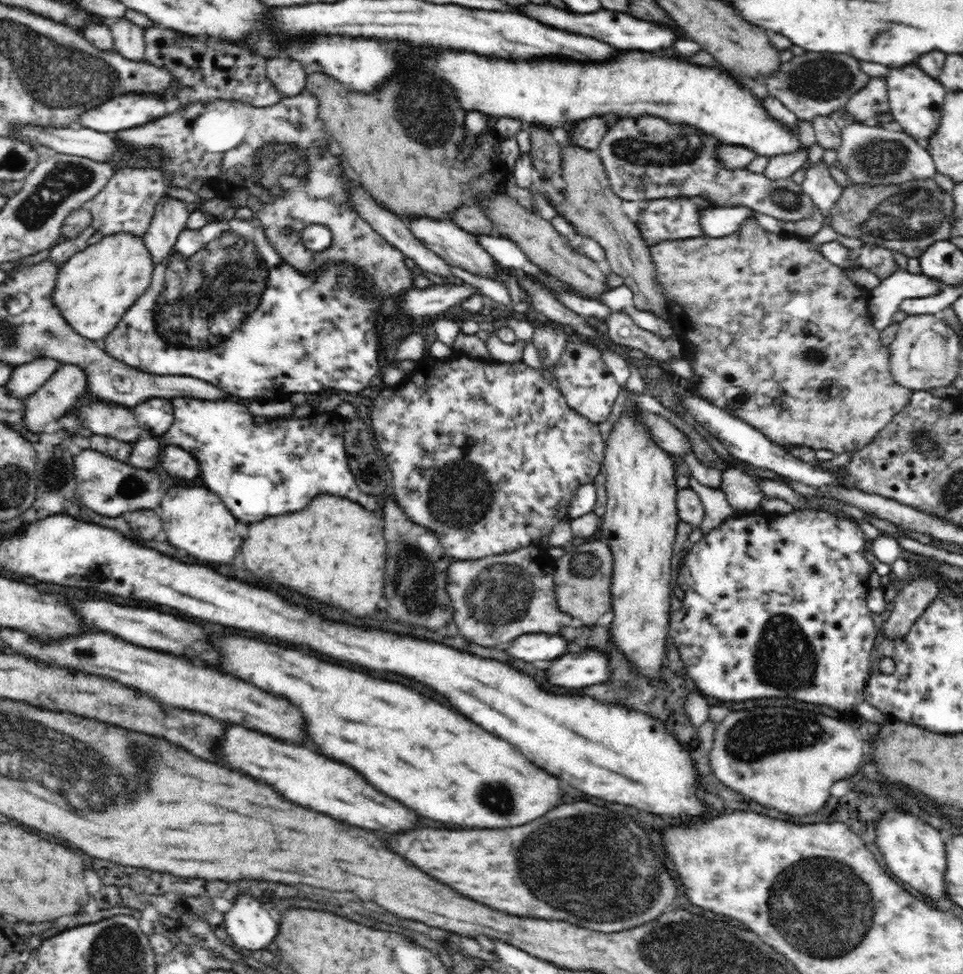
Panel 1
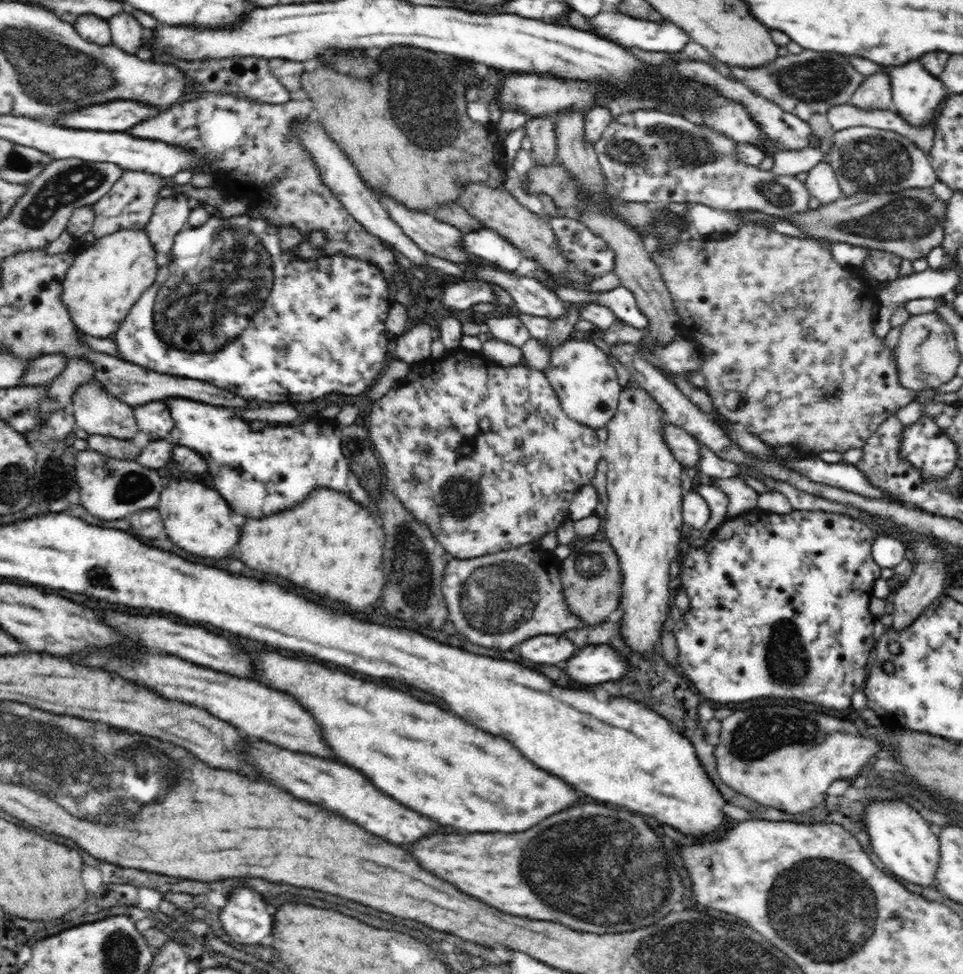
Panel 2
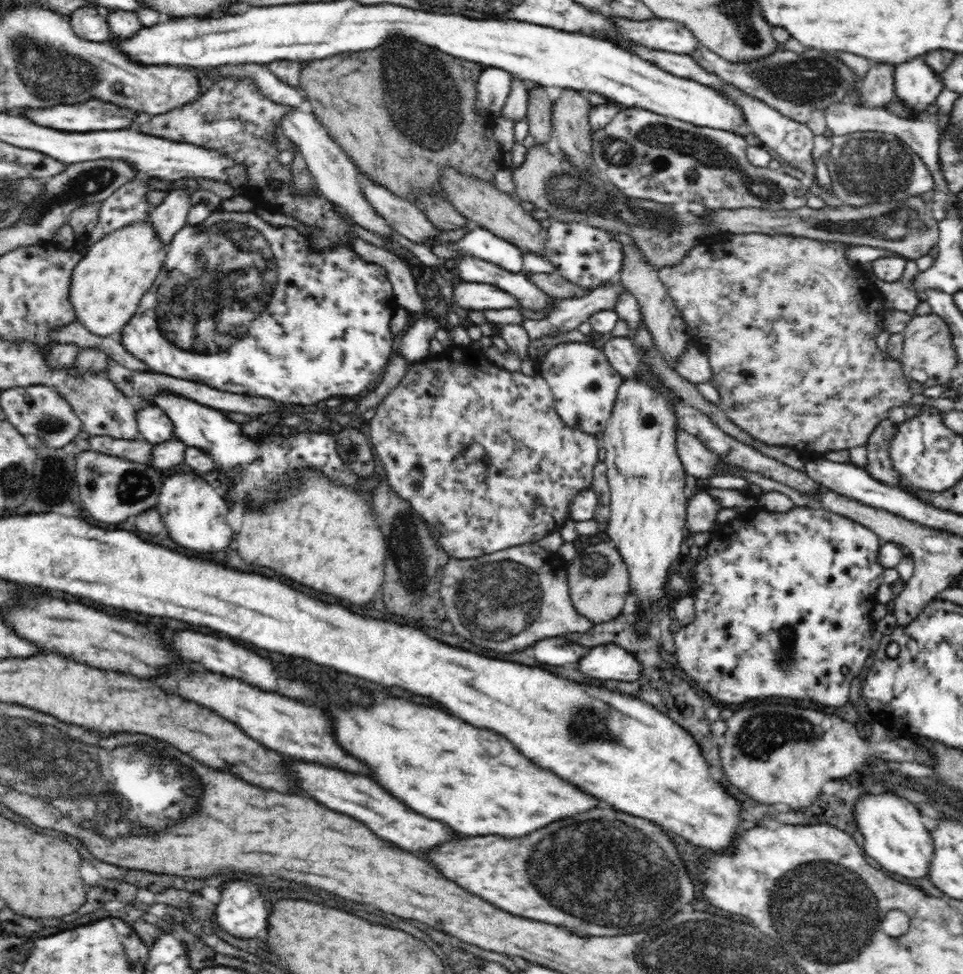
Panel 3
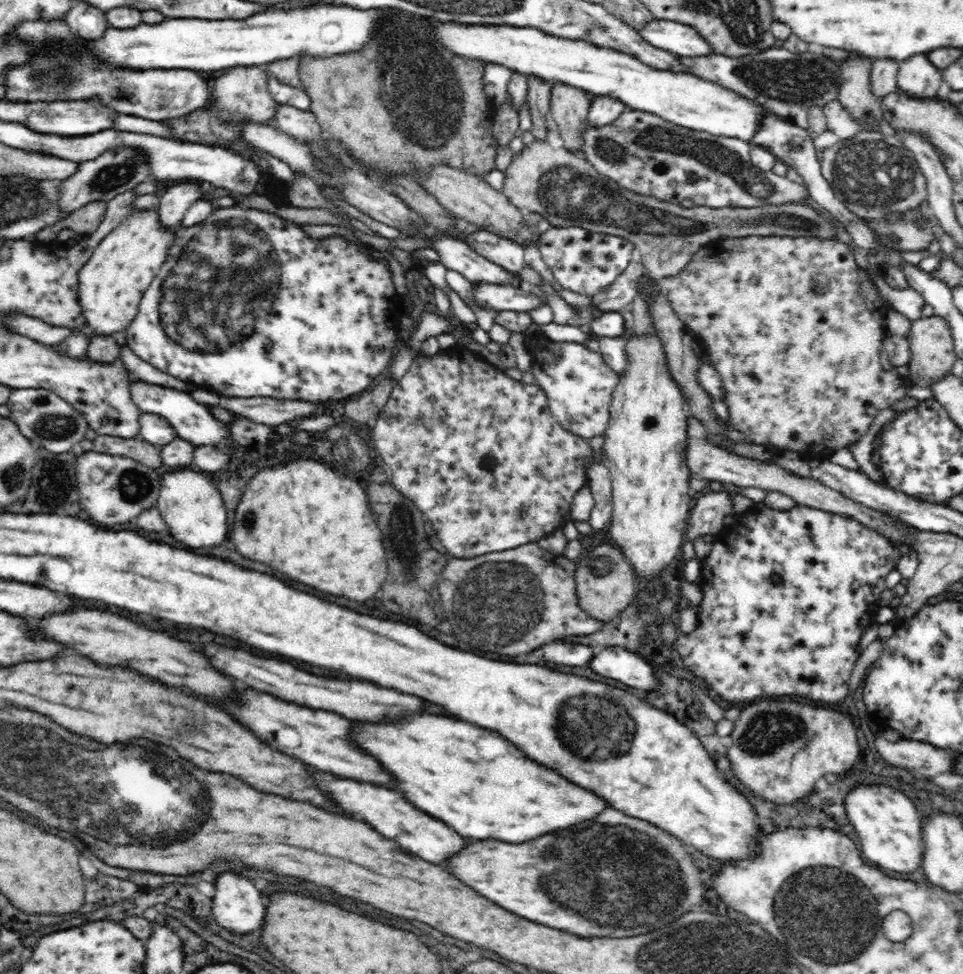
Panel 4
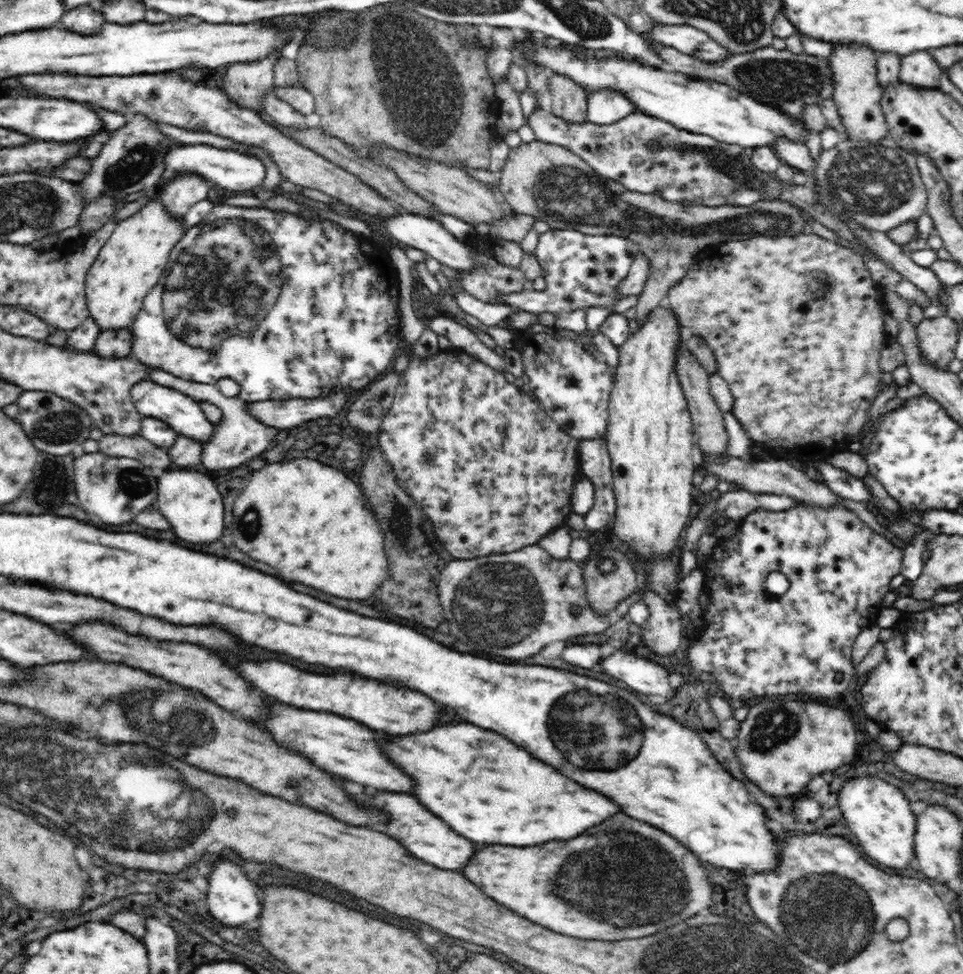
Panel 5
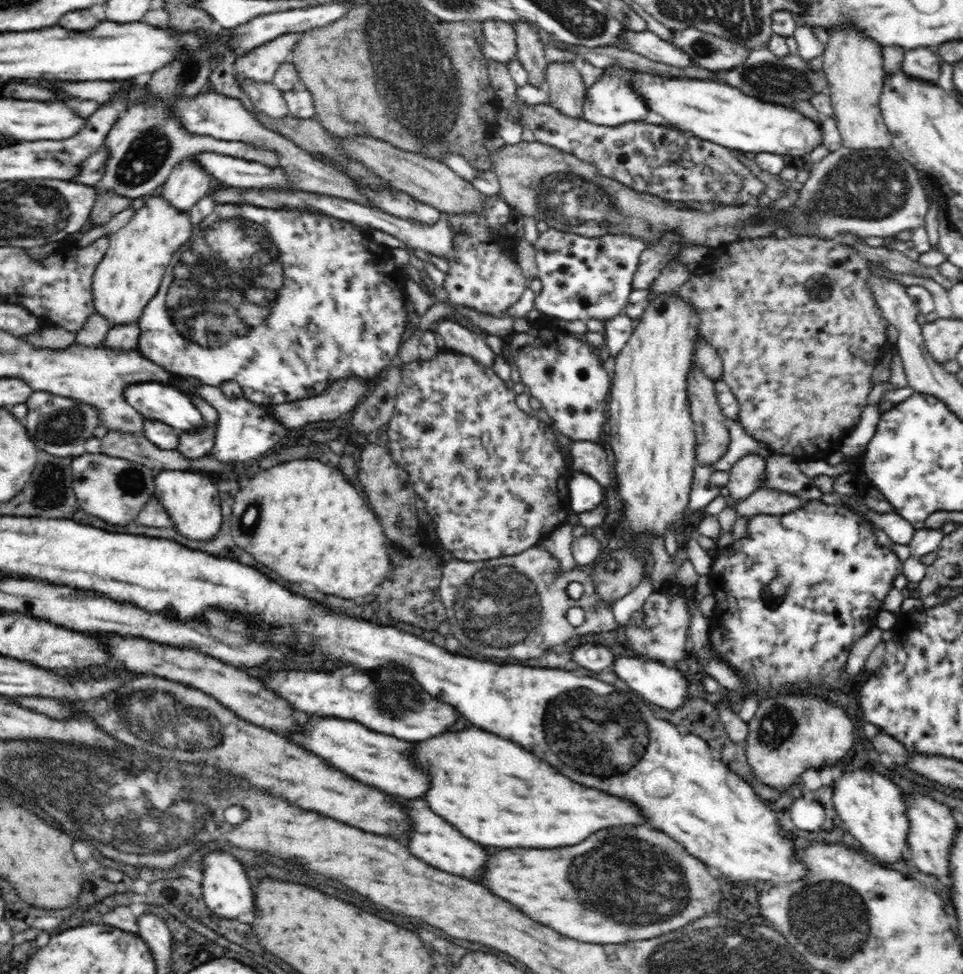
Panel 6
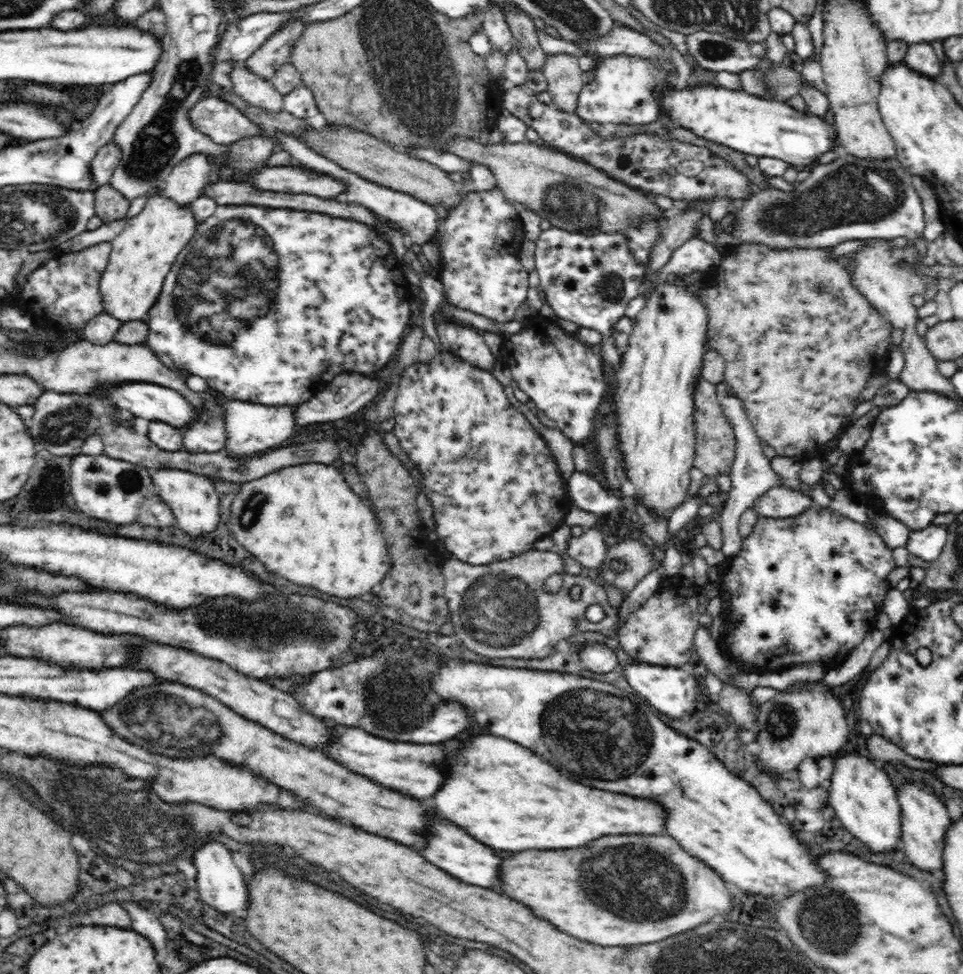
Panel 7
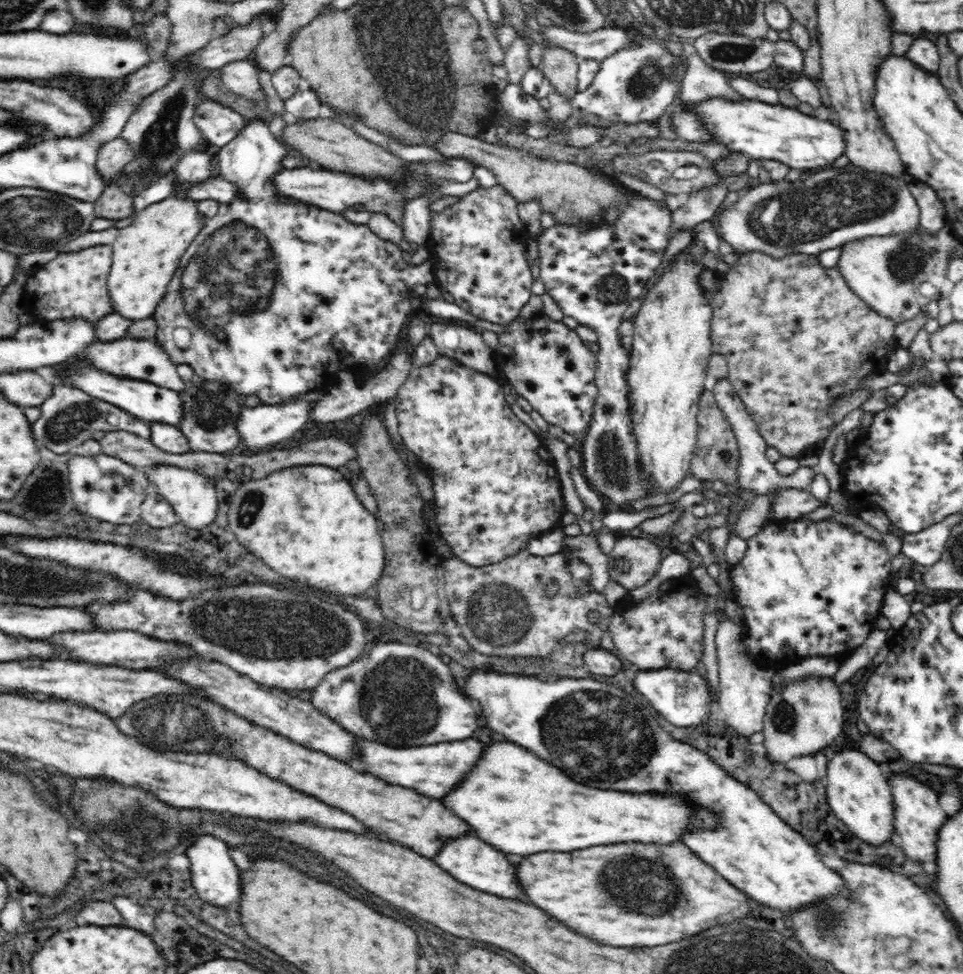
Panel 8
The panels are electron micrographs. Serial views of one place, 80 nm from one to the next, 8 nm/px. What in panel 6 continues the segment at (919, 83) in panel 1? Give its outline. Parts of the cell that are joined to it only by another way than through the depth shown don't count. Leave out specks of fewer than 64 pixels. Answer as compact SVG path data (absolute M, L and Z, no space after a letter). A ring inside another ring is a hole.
M914 48L904 54L901 69L912 79L936 84L940 76L940 60L930 48Z

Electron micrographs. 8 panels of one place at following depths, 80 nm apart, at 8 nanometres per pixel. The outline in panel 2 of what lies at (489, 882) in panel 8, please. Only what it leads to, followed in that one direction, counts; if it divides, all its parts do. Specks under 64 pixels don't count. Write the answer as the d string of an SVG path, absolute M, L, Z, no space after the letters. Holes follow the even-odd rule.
M250 740L246 744L248 750L248 760L270 780L274 780L278 786L286 788L292 796L300 800L308 800L312 804L318 804L338 816L344 816L358 826L370 830L376 836L384 836L392 844L414 844L422 836L436 834L438 824L420 816L418 812L412 812L410 808L404 808L384 792L378 792L370 780L366 780L360 772L334 764L324 758L316 758L310 754L298 754L298 752L288 752L280 750L274 744L266 744L260 740Z

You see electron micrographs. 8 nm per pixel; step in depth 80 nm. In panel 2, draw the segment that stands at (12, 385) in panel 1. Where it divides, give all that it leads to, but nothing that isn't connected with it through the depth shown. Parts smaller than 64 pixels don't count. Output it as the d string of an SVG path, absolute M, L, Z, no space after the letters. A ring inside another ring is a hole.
M64 353L47 354L28 364L22 385L33 387L54 381L66 368L69 358Z

